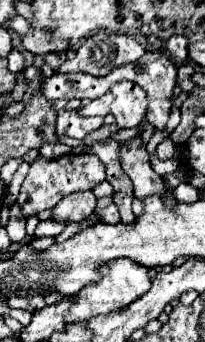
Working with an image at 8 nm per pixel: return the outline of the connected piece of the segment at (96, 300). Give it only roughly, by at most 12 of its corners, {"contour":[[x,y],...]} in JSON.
{"contour":[[128,258],[104,266],[64,314],[68,324],[124,310],[150,286]]}

